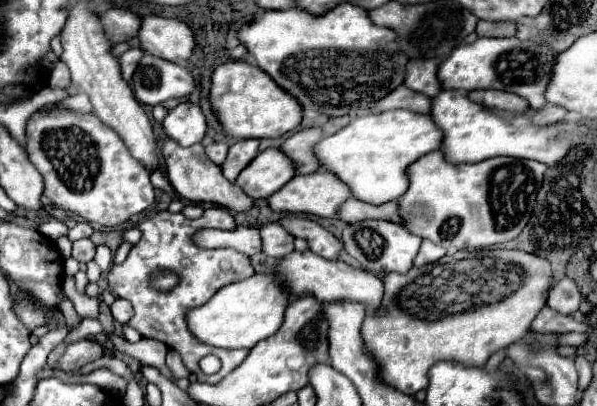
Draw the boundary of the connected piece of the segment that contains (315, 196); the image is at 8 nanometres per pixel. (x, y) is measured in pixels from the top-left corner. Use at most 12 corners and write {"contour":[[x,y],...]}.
{"contour":[[294,176],[268,198],[276,212],[330,218],[348,198],[338,176]]}

